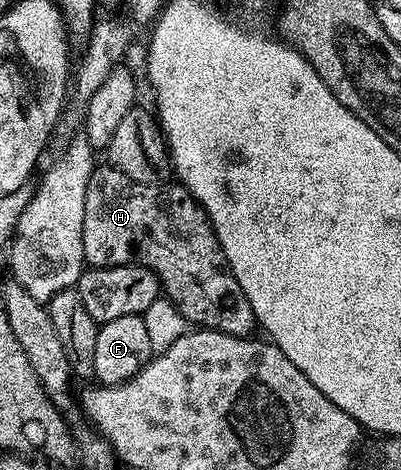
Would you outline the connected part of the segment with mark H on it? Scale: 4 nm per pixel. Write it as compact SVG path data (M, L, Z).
M95 167L90 173L90 181L86 187L82 223L83 261L95 268L115 268L121 264L140 262L142 267L154 269L161 291L165 293L170 303L174 304L175 310L191 325L202 330L226 332L229 336L249 337L253 333L250 331L256 328L254 312L234 277L220 263L216 241L213 235L208 234L207 225L200 219L195 205L178 204L176 193L149 188L146 185L149 183L129 180L119 168L105 167Z

